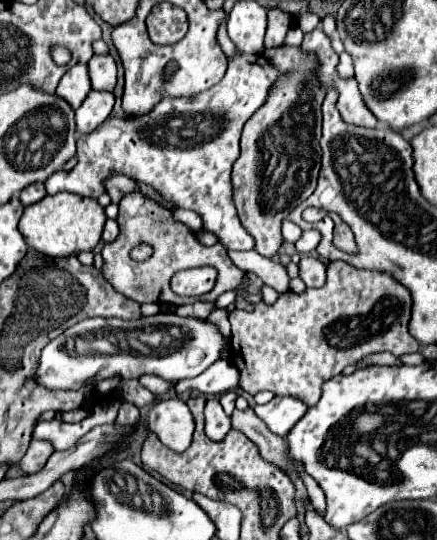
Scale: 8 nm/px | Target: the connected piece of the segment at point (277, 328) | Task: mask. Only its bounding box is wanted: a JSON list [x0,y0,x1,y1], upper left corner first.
[229,261,421,407]

